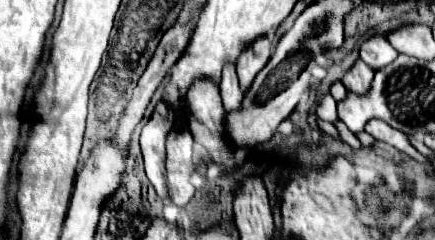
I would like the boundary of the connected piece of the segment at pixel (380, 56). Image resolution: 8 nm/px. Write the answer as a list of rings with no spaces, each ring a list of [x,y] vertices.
[[[371,37],[361,45],[359,55],[373,71],[377,71],[385,65],[391,65],[399,53],[391,47],[391,43],[385,37]]]

